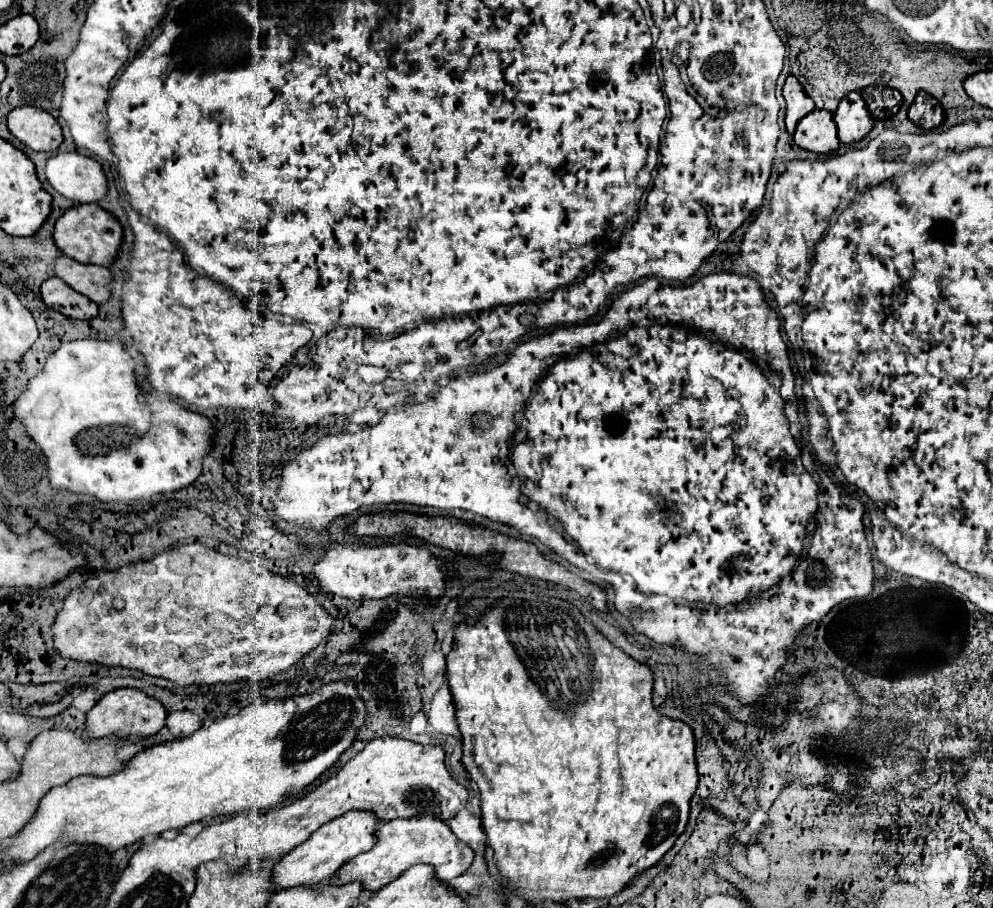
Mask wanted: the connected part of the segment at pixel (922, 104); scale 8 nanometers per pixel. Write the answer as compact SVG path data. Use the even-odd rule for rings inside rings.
M921 91L917 95L915 103L909 109L909 119L921 129L935 129L935 127L939 127L943 117L945 117L945 109L941 107L941 103L935 97L927 95L925 91Z

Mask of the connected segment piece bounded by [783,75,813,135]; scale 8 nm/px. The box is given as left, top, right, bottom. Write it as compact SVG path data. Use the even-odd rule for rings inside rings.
M789 75L785 85L783 85L783 97L787 103L787 113L785 113L785 125L787 125L787 133L793 135L797 123L813 111L813 101L807 97L807 93L803 91L803 87L799 85L797 77Z

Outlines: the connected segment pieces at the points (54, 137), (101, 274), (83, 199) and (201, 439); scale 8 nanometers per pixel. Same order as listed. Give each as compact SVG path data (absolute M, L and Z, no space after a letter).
M17 107L7 117L9 131L33 151L57 151L63 131L57 119L37 107Z
M63 255L55 263L55 273L71 289L89 297L97 305L107 303L107 299L111 297L111 271L107 267L77 263L71 257Z
M57 153L45 167L49 183L73 203L97 203L107 195L107 177L97 159L81 153Z
M81 339L81 341L73 341L73 343L65 343L61 345L45 363L45 369L35 375L27 389L23 391L23 395L17 399L15 403L15 415L25 423L29 437L41 447L41 451L47 457L47 465L49 465L49 481L55 489L67 489L73 493L87 493L93 495L101 501L125 501L125 503L133 503L133 501L141 501L141 499L151 499L157 493L171 493L177 489L183 489L191 483L197 481L197 477L201 475L203 469L203 459L211 453L213 449L213 439L215 439L215 427L213 423L199 413L193 413L185 407L181 407L179 403L173 401L157 401L157 407L145 407L139 403L137 399L139 395L139 385L135 381L135 359L125 351L121 341L99 341L99 339Z

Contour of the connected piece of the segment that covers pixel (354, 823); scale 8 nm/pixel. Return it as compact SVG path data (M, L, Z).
M349 811L317 829L307 841L297 845L293 851L289 851L283 859L279 859L273 867L273 883L279 889L297 887L297 885L315 885L319 881L329 881L339 867L353 859L359 853L365 853L365 849L371 849L377 841L375 829L377 829L377 817L369 811Z

